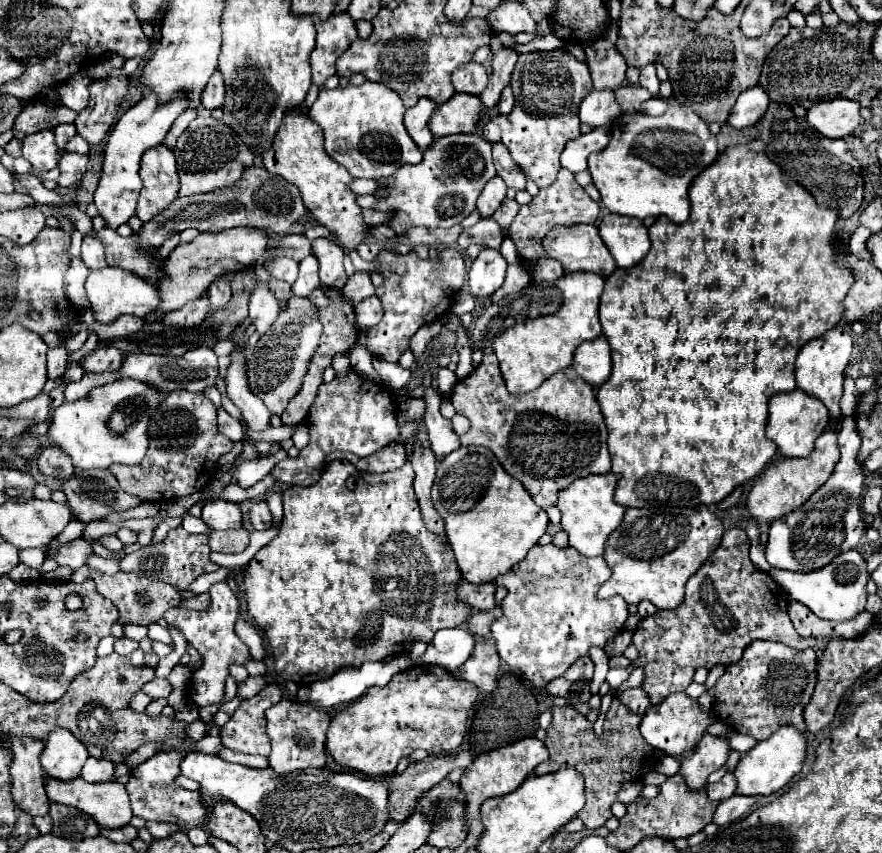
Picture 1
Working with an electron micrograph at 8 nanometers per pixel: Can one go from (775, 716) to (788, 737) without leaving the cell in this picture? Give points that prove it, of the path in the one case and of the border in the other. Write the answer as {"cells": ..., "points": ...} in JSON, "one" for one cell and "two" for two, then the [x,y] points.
{"cells":"two","points":[[758,742],[771,737],[783,725],[794,725],[794,728],[805,732]]}

